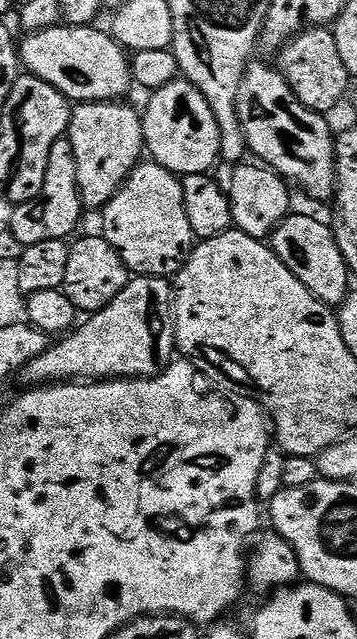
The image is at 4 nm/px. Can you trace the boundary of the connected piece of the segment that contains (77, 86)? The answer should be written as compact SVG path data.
M63 24L53 26L44 32L26 34L20 42L20 62L29 73L35 74L40 80L52 84L71 103L84 102L116 102L125 99L125 94L132 90L130 77L130 58L127 51L114 41L109 33L97 30L97 25L71 26Z

